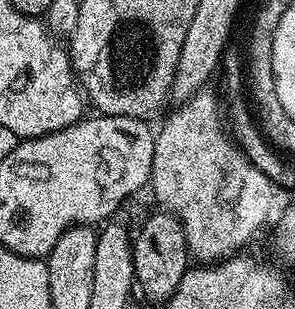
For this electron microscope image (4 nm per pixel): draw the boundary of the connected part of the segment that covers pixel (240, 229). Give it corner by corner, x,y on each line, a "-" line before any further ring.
212,88
202,89
187,102
179,103
175,109
156,134
150,190
156,193
165,211
180,219
189,255
197,263
215,264
243,251
247,247
244,245
263,228
272,210
274,187
272,181
254,168
254,164
250,164
250,160
232,141
222,117
222,102
217,91
215,94

